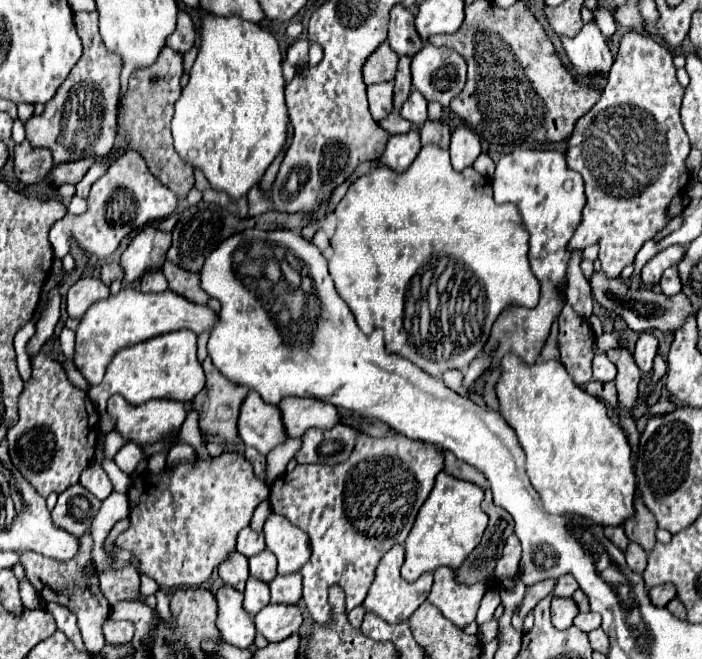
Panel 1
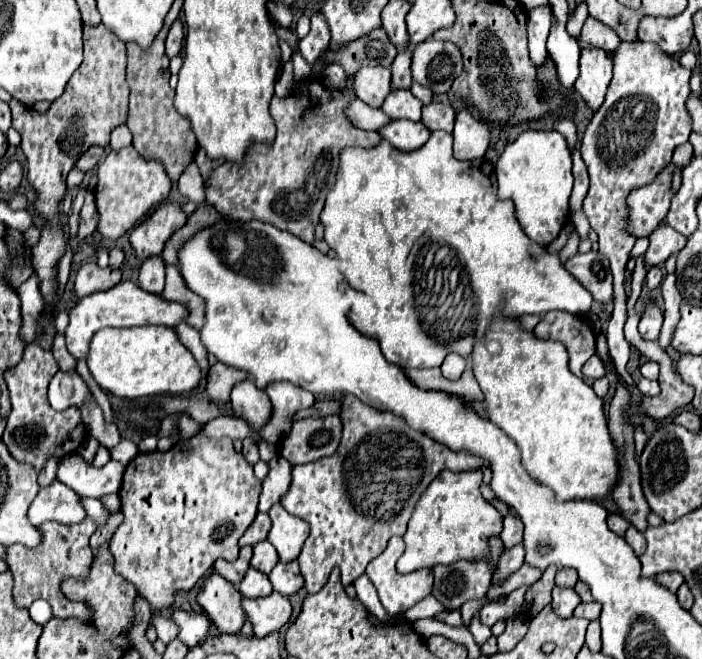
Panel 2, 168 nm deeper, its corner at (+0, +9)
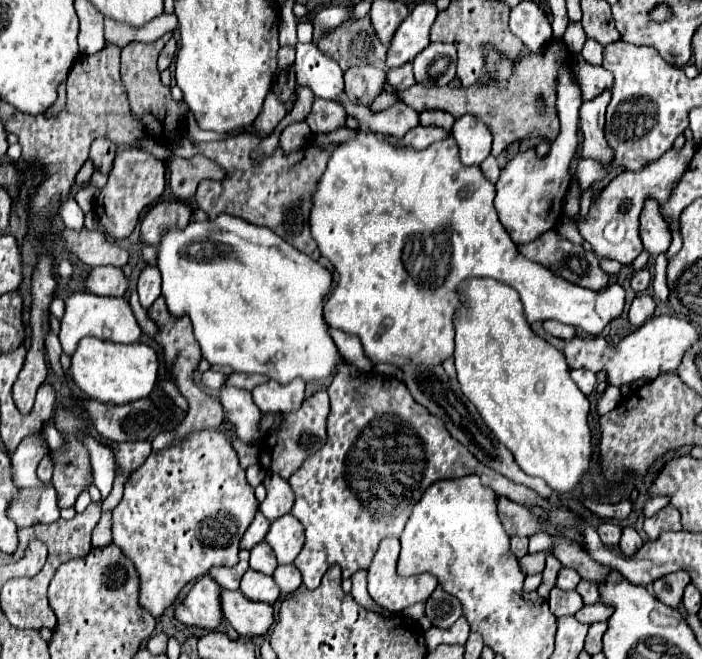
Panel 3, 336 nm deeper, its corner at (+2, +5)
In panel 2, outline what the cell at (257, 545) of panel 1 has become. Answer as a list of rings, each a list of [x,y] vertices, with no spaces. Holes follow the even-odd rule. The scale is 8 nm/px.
[[[258,513],[254,523],[246,529],[246,533],[242,535],[240,539],[240,545],[256,545],[260,541],[264,541],[268,537],[268,531],[270,531],[270,517],[268,513]]]

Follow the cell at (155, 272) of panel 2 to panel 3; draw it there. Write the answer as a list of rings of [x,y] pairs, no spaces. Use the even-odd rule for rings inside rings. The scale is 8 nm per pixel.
[[[146,267],[138,279],[138,299],[144,309],[148,309],[160,297],[160,271],[158,267]]]

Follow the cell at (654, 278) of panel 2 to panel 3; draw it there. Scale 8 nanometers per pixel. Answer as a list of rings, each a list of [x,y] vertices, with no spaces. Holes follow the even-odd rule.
[[[640,269],[640,271],[636,271],[634,275],[632,275],[632,279],[630,279],[630,289],[634,291],[634,293],[644,293],[646,291],[646,287],[650,285],[650,271],[648,269]]]

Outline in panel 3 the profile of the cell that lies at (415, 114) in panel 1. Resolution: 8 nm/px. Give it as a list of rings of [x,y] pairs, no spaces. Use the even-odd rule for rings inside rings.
[[[344,93],[336,101],[342,103],[342,107],[346,109],[348,115],[358,117],[362,127],[368,127],[374,133],[402,137],[412,127],[418,125],[418,113],[414,109],[410,109],[408,105],[404,105],[402,101],[394,103],[392,107],[388,107],[386,111],[380,111],[380,113],[372,113],[368,107],[358,107],[358,105],[350,103]]]

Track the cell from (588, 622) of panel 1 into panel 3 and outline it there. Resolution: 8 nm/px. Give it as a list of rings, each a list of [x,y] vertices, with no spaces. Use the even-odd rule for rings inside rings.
[[[594,603],[594,605],[584,605],[574,617],[582,623],[596,623],[596,621],[606,621],[612,615],[610,607],[604,603]]]

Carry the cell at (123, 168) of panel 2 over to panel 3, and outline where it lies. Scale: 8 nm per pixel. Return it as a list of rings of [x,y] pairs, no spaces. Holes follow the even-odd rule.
[[[124,149],[116,155],[114,159],[114,167],[108,175],[108,183],[104,185],[104,189],[98,195],[98,217],[100,217],[100,225],[104,227],[106,235],[114,237],[114,239],[124,239],[132,233],[132,229],[138,223],[140,213],[152,205],[166,187],[166,165],[156,159],[154,155],[146,153],[144,149]]]

